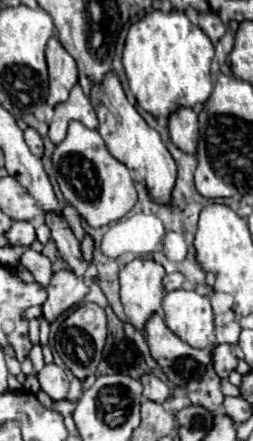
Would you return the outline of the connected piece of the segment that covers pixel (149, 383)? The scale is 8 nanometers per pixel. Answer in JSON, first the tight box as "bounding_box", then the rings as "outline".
{"bounding_box":[141,373,171,403],"outline":[[[153,373],[141,377],[141,385],[143,385],[143,397],[145,399],[151,399],[155,403],[163,403],[169,397],[169,393],[171,393],[171,389],[167,387],[167,383],[163,383]]]}

